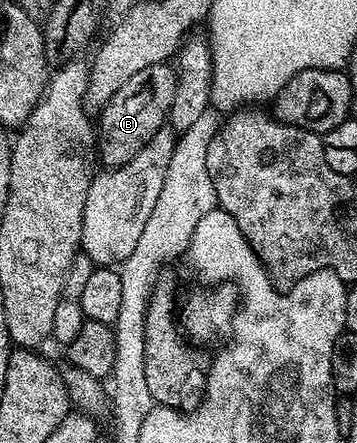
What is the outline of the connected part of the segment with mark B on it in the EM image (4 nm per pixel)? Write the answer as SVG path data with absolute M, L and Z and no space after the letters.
M172 65L148 66L143 72L135 72L115 96L100 111L97 149L102 167L112 168L127 164L140 152L167 122L169 109L175 100L177 71Z

